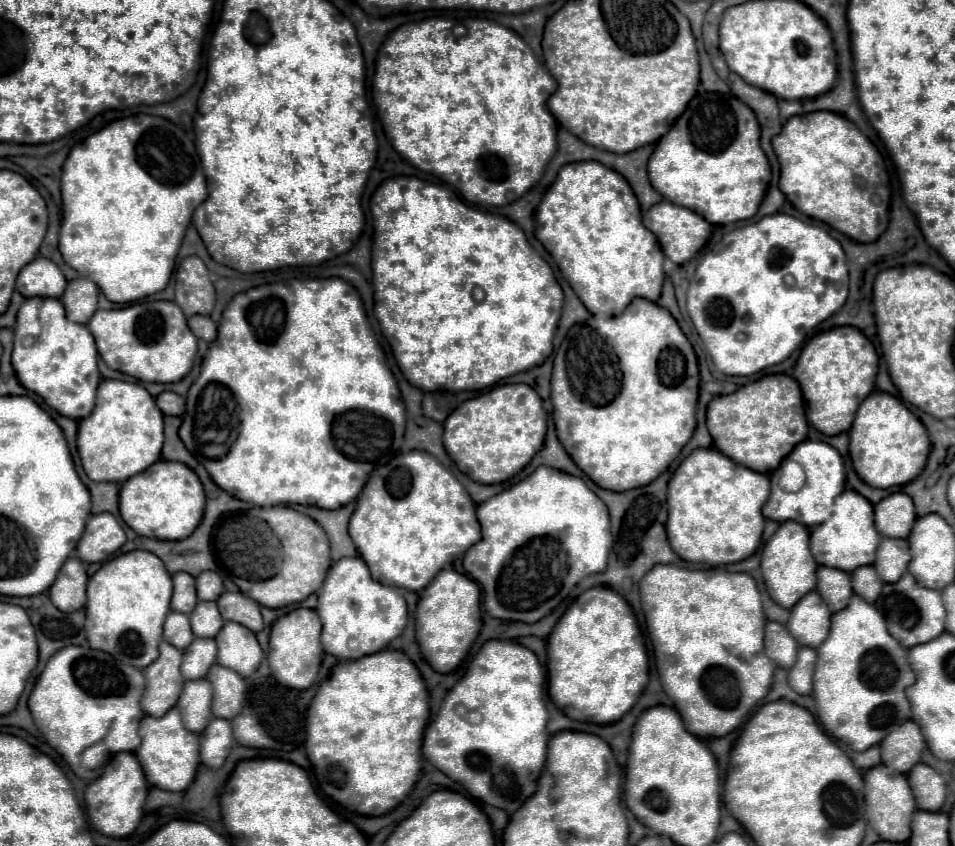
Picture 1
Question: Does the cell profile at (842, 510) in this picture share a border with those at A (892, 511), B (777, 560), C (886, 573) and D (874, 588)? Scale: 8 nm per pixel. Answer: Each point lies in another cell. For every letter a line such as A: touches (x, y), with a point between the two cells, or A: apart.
A: touches (874, 523)
B: touches (810, 549)
C: touches (875, 551)
D: touches (861, 566)

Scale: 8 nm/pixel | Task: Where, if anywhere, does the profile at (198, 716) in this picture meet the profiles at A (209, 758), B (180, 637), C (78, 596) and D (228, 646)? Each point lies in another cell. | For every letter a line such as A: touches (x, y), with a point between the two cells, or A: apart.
A: touches (206, 726)
B: apart
C: apart
D: apart

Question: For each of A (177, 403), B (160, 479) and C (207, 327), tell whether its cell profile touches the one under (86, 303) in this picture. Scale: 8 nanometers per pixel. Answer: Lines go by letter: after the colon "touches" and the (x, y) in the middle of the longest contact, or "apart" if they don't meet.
A: apart
B: apart
C: apart

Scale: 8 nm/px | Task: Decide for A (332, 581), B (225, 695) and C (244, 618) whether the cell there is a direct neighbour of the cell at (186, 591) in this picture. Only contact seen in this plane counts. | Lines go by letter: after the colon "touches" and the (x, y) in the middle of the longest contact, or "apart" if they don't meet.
A: apart
B: apart
C: apart

